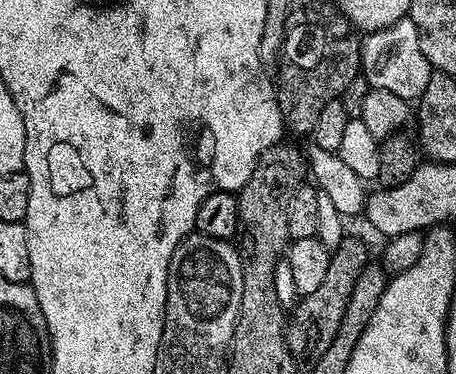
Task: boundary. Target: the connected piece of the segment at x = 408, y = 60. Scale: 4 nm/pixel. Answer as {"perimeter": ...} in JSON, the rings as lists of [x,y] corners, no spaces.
{"perimeter":[[[405,16],[393,26],[374,30],[363,35],[360,43],[360,68],[362,78],[373,90],[394,92],[394,96],[402,96],[409,100],[419,99],[434,73],[432,65],[422,56],[420,33],[411,18]]]}

